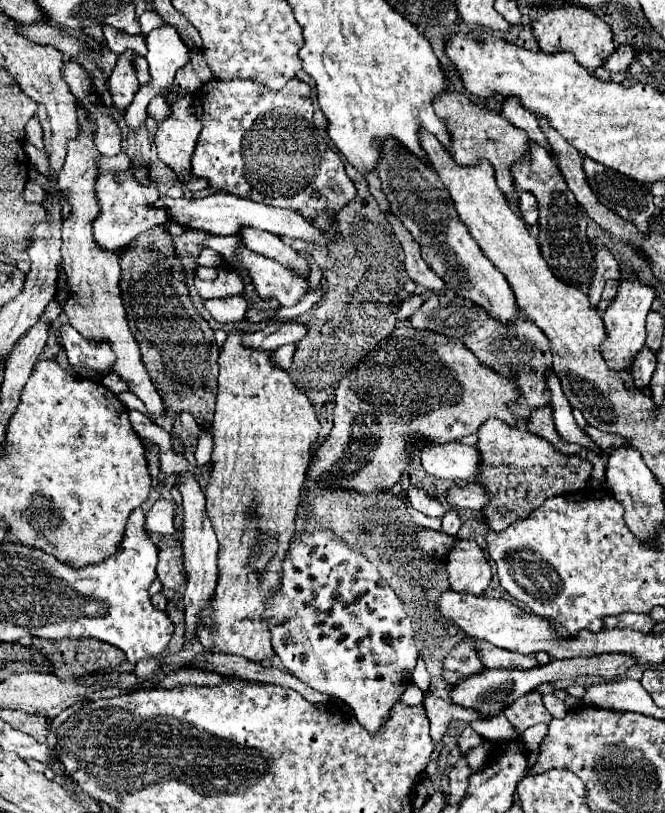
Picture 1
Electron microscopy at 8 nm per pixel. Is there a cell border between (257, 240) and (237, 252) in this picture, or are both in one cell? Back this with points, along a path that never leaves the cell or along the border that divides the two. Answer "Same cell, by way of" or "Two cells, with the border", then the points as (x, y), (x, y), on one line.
Two cells, with the border (237, 234), (251, 251), (256, 251), (258, 254), (275, 259), (276, 262), (284, 266), (292, 267), (299, 275), (309, 276)

